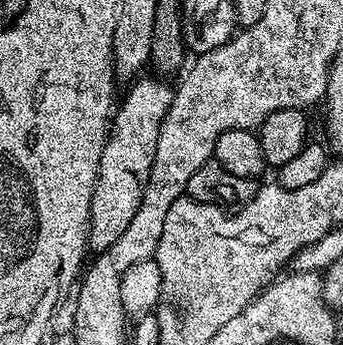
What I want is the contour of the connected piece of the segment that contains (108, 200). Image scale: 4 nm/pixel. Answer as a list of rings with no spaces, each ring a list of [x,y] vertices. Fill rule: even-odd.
[[[165,79],[142,80],[129,85],[126,98],[117,105],[112,123],[100,154],[100,166],[96,174],[96,186],[92,190],[90,207],[90,239],[88,248],[97,254],[108,250],[126,227],[132,223],[140,198],[144,198],[144,186],[148,186],[148,174],[152,170],[152,158],[156,158],[156,142],[160,138],[160,126],[164,114],[174,101],[174,88]]]

